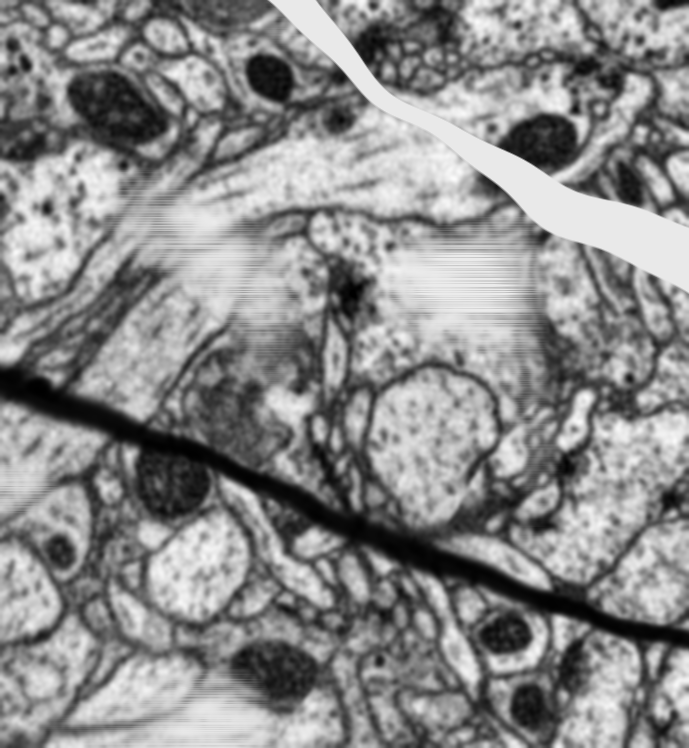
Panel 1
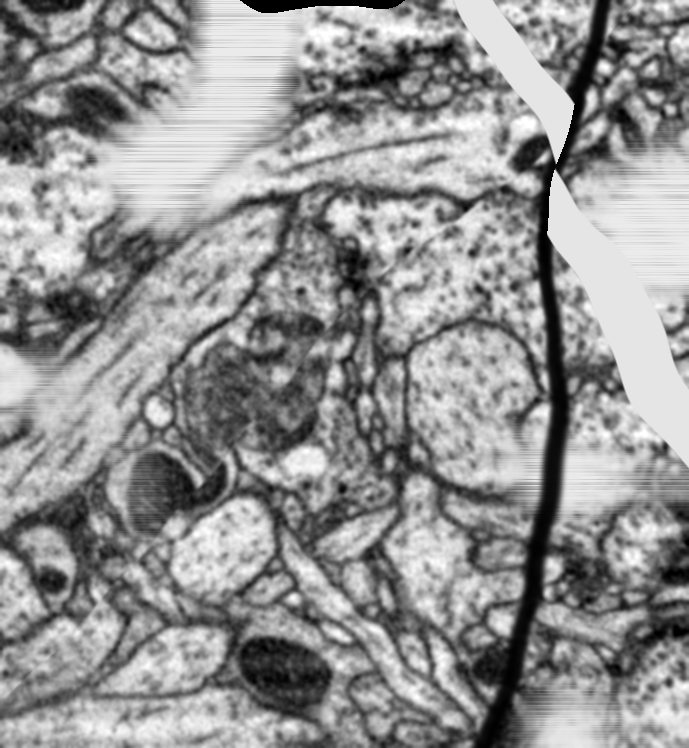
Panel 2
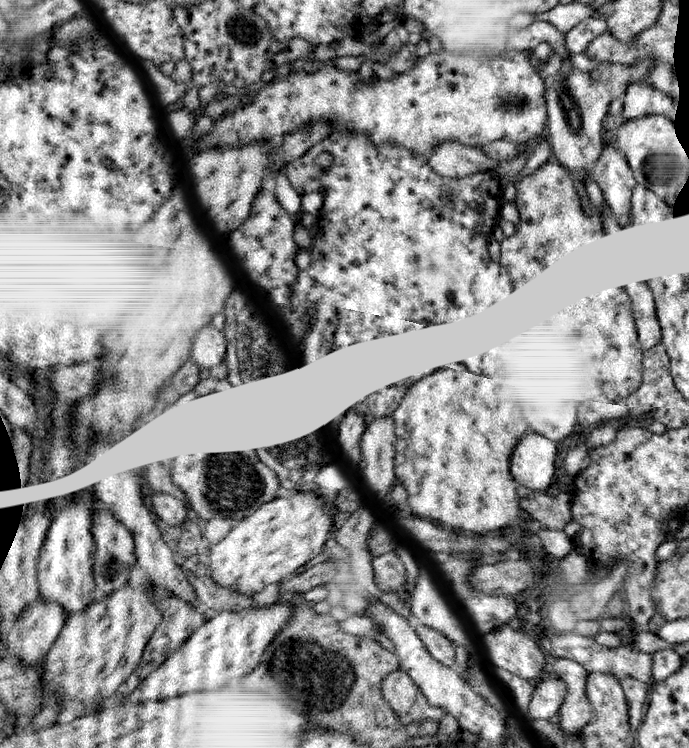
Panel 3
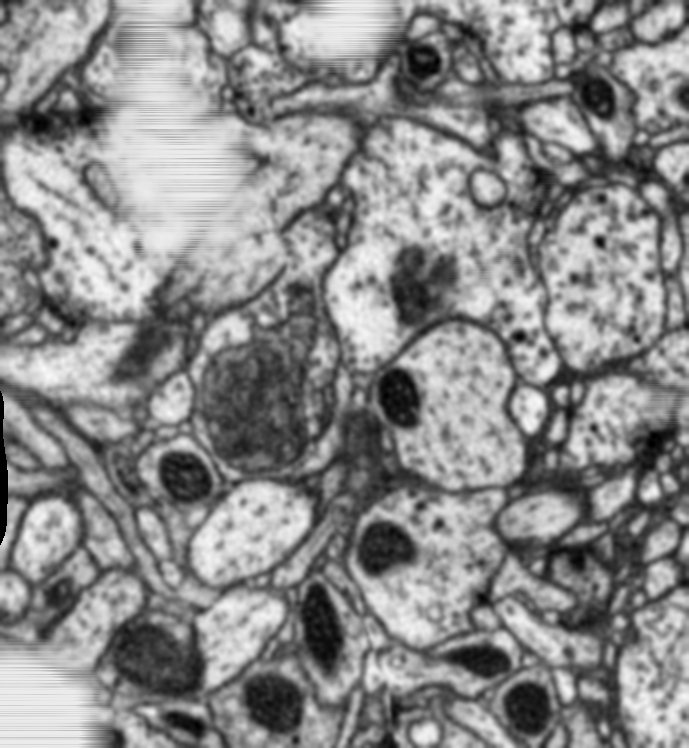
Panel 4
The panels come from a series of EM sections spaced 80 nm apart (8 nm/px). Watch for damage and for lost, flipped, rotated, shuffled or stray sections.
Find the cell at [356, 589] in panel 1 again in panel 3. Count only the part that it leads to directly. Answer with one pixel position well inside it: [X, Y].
[391, 574]

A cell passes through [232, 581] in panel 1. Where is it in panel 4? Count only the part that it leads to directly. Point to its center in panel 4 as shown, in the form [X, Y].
[254, 529]

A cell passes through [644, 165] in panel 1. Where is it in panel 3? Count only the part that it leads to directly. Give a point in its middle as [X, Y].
[613, 173]

